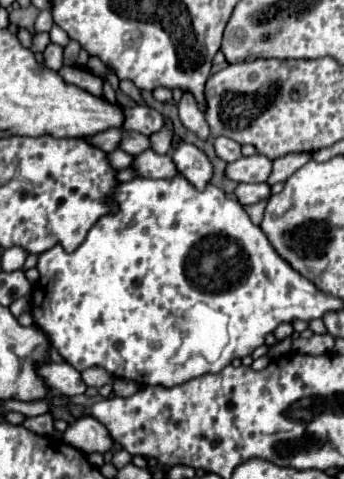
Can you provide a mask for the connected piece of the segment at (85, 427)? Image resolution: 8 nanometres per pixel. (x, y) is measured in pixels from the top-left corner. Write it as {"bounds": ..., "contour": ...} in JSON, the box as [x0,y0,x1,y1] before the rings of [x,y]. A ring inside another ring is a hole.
{"bounds":[63,417,113,453],"contour":[[[81,417],[77,419],[73,425],[69,425],[69,429],[63,433],[65,443],[69,443],[71,447],[83,451],[83,453],[107,453],[113,449],[113,439],[107,431],[107,427],[103,427],[97,419],[93,417]]]}

